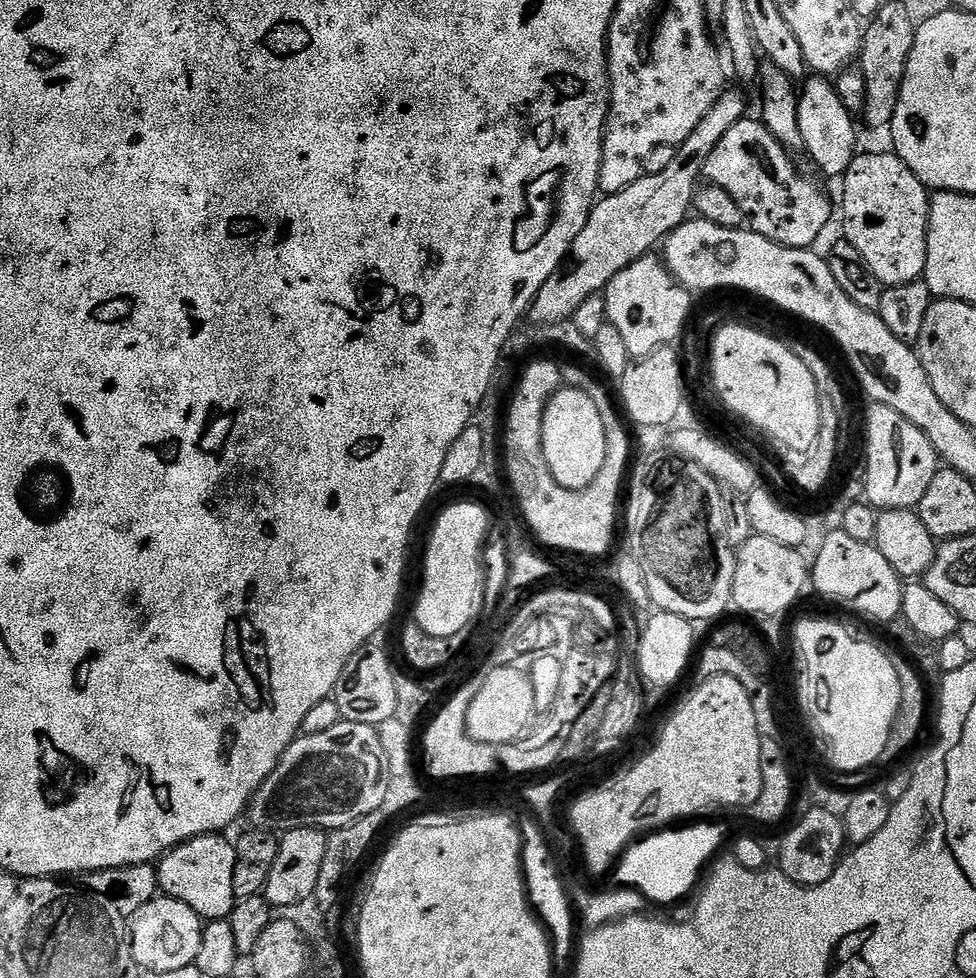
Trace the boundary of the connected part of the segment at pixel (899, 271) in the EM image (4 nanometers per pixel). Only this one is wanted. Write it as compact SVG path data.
M888 152L858 154L844 171L842 236L858 250L858 254L862 254L862 258L866 258L866 266L874 270L874 278L893 288L923 277L928 249L930 192L899 156Z

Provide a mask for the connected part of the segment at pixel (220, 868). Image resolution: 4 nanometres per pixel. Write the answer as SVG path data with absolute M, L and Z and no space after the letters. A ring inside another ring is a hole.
M213 834L210 836L195 836L192 840L187 840L186 843L180 844L176 848L171 848L169 852L164 853L158 861L156 868L156 878L158 881L158 888L165 897L170 899L177 899L179 902L184 902L187 906L197 912L200 918L204 921L210 920L227 920L232 915L232 907L236 905L237 899L234 894L234 862L236 861L236 845L231 839L227 840L227 835Z

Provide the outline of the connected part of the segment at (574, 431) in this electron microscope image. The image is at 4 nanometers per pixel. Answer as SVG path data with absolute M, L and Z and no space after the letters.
M570 386L561 387L554 393L542 418L542 450L558 486L575 492L590 486L590 482L598 478L602 462L606 462L606 430L602 426L598 406L594 406L594 398Z

